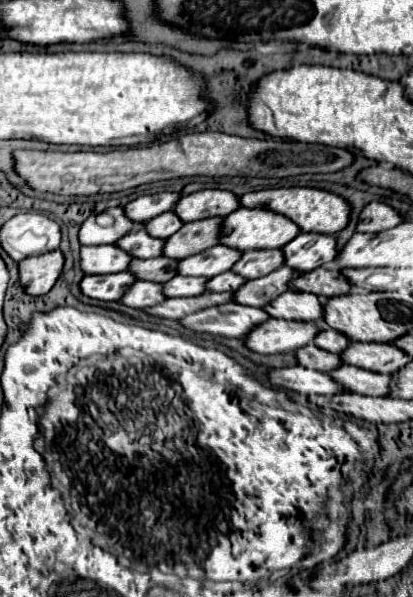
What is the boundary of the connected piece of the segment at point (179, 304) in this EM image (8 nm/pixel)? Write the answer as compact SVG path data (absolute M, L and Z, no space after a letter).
M207 292L207 294L201 294L201 296L193 296L193 298L167 298L161 306L147 308L147 312L155 314L155 316L161 316L161 318L181 320L189 314L195 314L195 312L203 310L203 308L231 302L233 296L235 296L233 292Z

